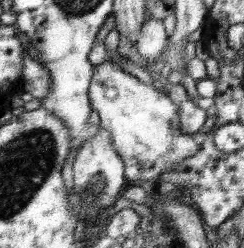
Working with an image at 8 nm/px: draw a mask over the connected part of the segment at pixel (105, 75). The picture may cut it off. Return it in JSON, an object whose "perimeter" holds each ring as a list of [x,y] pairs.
{"perimeter":[[[112,60],[94,65],[89,88],[91,106],[100,116],[100,126],[109,131],[115,151],[126,163],[126,176],[133,184],[152,188],[167,167],[190,157],[202,148],[202,139],[183,134],[179,124],[179,107],[167,94],[145,85]]]}

